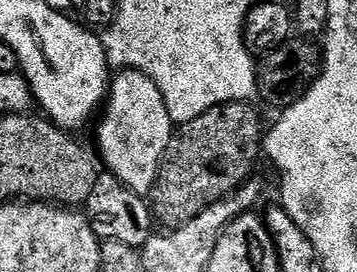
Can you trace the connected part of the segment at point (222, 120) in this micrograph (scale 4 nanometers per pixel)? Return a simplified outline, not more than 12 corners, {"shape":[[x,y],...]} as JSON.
{"shape":[[244,100],[174,131],[151,193],[158,225],[191,222],[256,173]]}

